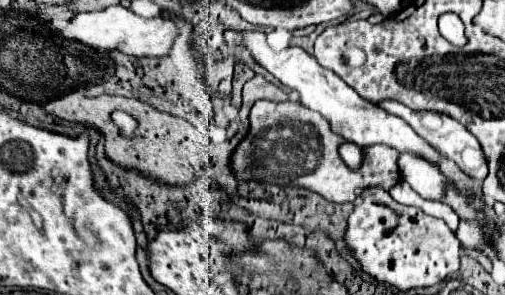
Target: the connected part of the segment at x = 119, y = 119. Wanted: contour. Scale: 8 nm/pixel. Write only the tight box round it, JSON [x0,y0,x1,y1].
[112,110,138,138]

